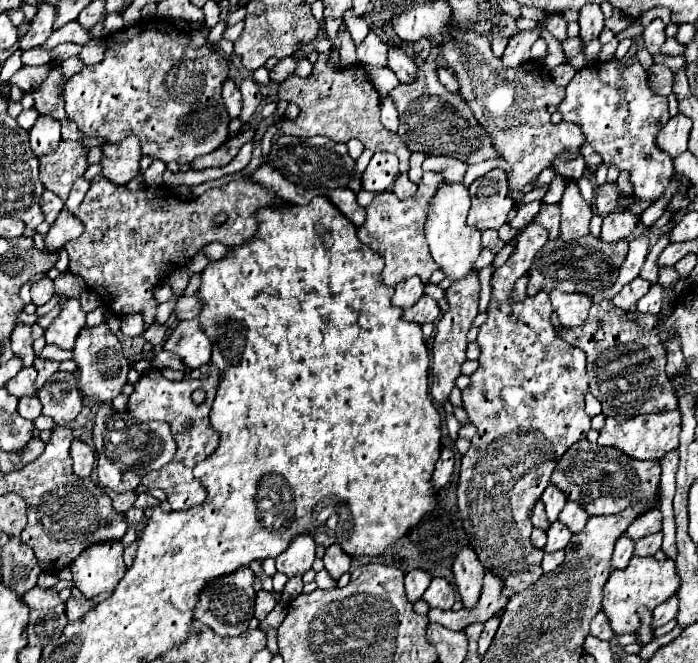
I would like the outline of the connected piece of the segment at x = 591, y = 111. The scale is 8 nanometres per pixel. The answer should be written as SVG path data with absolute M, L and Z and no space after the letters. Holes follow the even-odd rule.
M634 58L626 62L608 60L594 62L574 74L566 86L566 96L558 112L566 122L578 124L586 142L602 156L610 168L616 166L630 174L634 196L640 200L656 200L674 176L674 162L668 152L656 148L656 136L668 122L668 98L656 94L648 84L648 72ZM620 66L620 68L618 68Z

